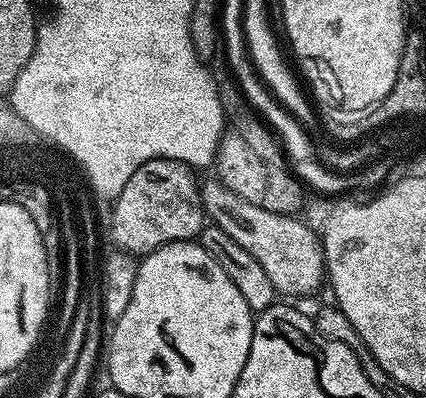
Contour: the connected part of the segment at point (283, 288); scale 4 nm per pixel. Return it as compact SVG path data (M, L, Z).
M219 180L200 186L200 199L207 221L222 228L236 244L245 248L266 269L266 276L279 295L300 296L316 289L325 279L323 249L319 237L293 215L270 212L260 208Z

